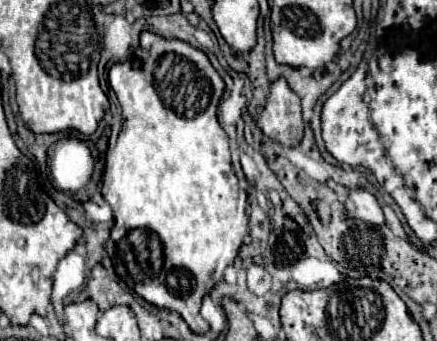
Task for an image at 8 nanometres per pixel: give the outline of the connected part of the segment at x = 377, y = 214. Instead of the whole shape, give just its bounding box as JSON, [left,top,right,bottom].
[344,188,384,224]

